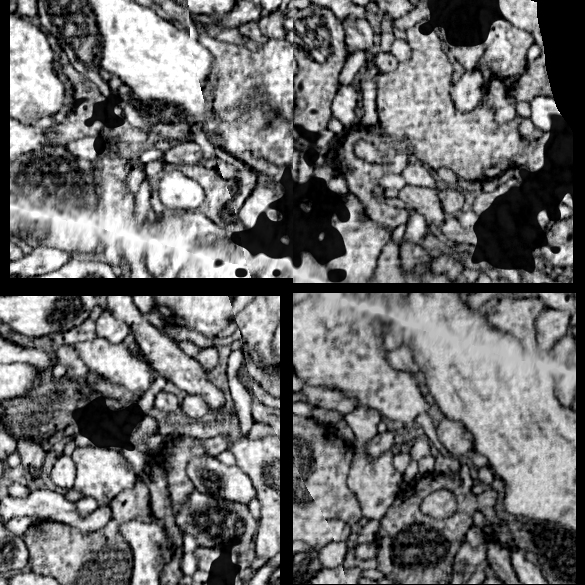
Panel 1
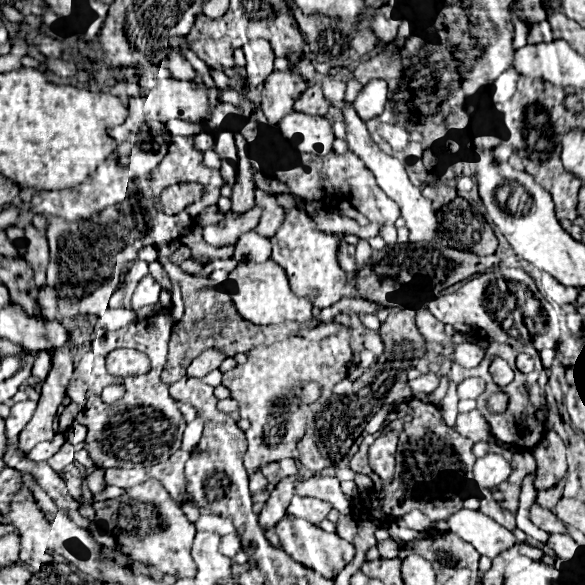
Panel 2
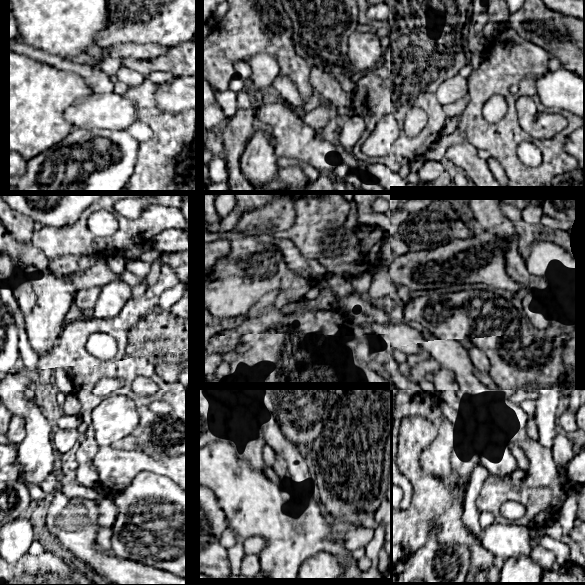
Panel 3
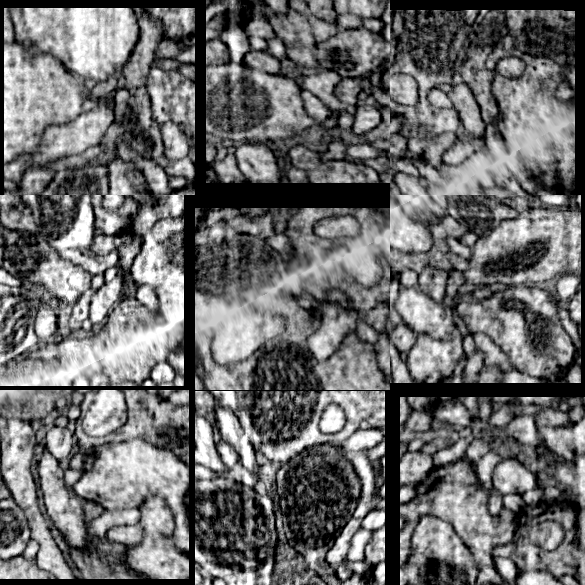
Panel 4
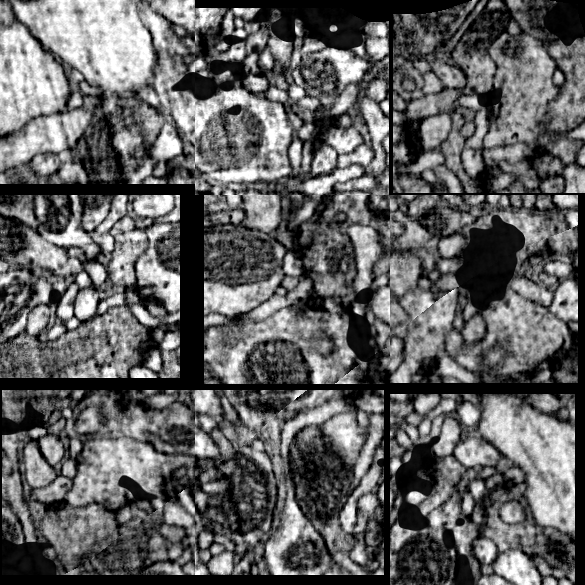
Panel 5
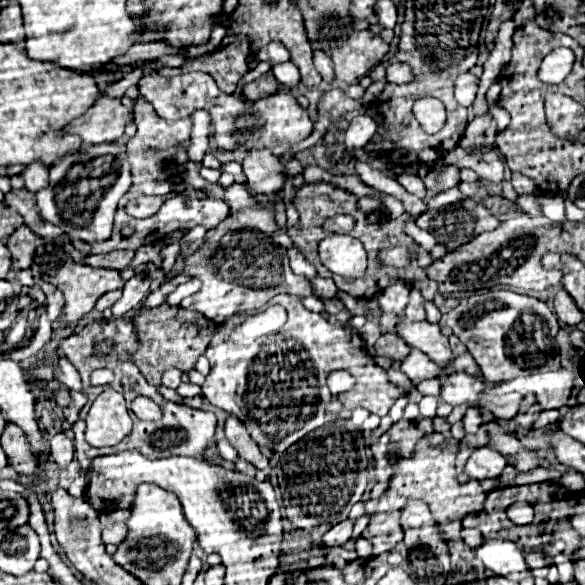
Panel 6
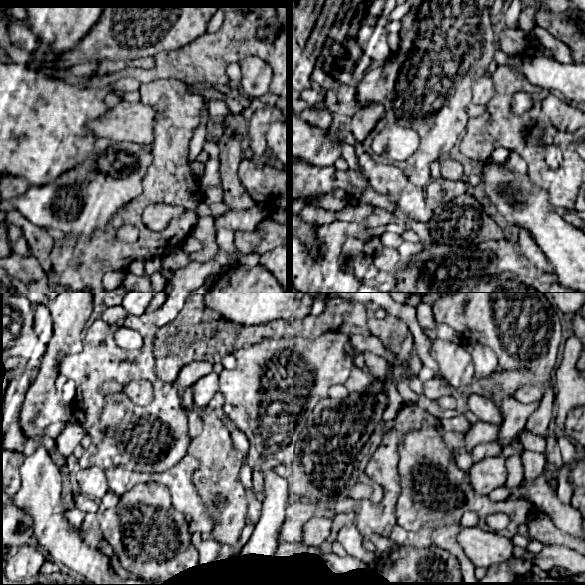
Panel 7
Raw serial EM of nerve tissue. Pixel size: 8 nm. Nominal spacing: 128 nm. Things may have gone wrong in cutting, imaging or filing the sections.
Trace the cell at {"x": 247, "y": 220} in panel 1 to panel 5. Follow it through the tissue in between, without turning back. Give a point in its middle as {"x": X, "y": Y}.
{"x": 262, "y": 201}

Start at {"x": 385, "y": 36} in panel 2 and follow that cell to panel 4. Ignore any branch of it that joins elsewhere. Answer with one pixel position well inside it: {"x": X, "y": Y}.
{"x": 354, "y": 52}

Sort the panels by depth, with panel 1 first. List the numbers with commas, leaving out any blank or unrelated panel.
1, 5, 4, 6, 3, 7, 2

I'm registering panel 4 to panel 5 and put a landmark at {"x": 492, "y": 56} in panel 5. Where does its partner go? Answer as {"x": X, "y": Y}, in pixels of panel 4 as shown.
{"x": 487, "y": 73}

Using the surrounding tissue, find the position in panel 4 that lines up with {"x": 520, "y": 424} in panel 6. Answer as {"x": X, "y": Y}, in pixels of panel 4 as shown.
{"x": 547, "y": 442}

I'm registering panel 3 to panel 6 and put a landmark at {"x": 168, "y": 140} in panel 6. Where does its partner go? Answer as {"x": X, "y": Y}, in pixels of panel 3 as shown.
{"x": 160, "y": 137}

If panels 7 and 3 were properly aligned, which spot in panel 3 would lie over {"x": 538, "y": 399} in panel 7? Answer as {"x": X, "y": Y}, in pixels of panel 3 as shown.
{"x": 551, "y": 394}

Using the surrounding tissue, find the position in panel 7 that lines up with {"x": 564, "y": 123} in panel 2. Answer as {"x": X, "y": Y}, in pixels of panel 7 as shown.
{"x": 555, "y": 122}

